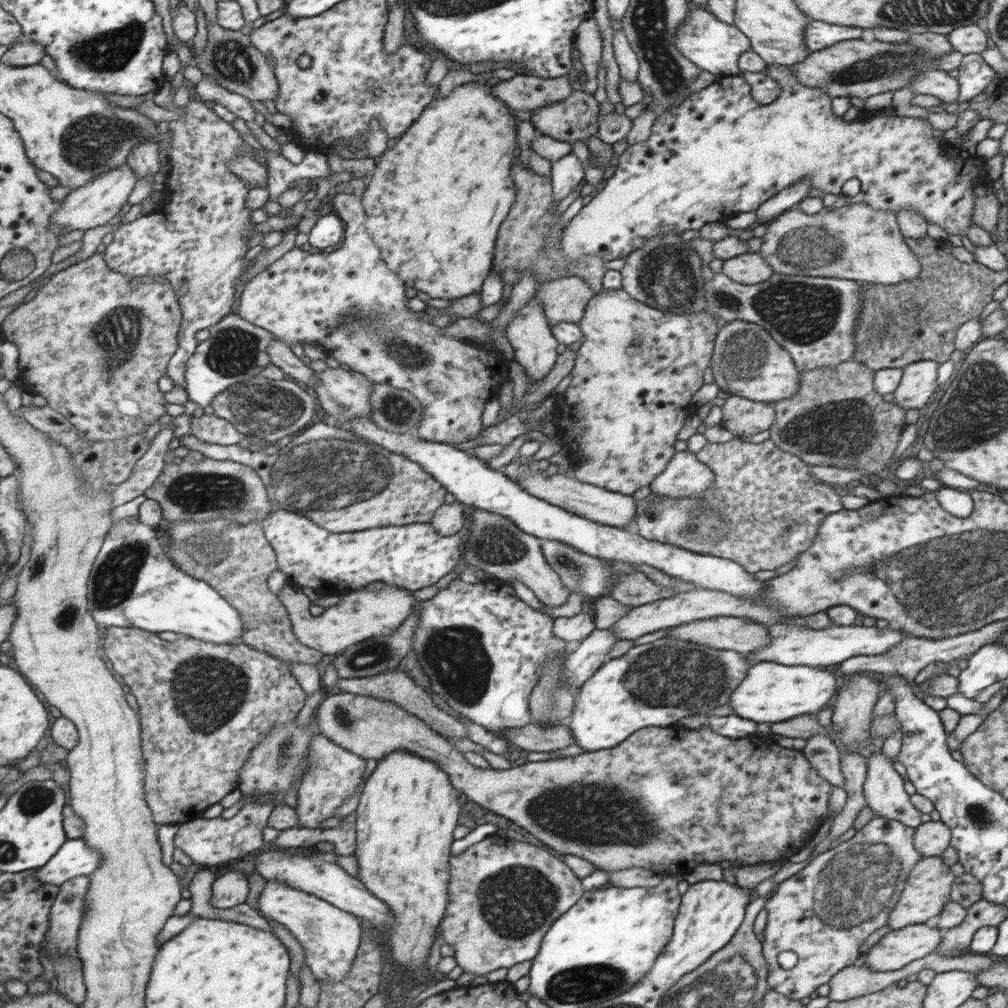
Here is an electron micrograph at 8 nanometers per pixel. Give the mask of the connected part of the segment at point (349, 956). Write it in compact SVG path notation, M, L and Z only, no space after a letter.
M268 881L258 902L258 908L266 918L270 918L289 928L289 932L303 945L306 962L314 972L319 984L340 983L347 978L354 966L355 952L361 938L359 922L355 915L333 906L325 899L295 887Z

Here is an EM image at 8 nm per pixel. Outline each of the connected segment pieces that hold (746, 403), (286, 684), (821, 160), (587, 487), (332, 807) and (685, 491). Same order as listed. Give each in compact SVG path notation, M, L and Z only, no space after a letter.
M729 395L721 410L720 425L734 438L753 436L772 425L775 409L771 403L760 403Z
M107 627L104 629L106 638L104 640L104 648L102 653L109 658L111 669L120 677L121 681L131 686L133 694L137 696L141 706L149 706L149 708L141 708L141 722L143 722L143 754L147 758L146 772L146 796L149 805L152 807L154 819L159 825L162 824L182 824L193 822L195 819L203 818L204 810L211 810L211 806L220 803L230 792L237 790L240 784L240 772L246 762L250 760L251 753L264 740L271 731L279 725L285 725L291 721L295 721L299 710L305 706L308 694L298 683L297 677L284 661L277 659L273 655L269 655L264 651L251 648L245 644L237 645L217 645L210 642L203 642L193 637L183 637L176 641L169 642L161 640L157 633L151 633L142 629L125 629L123 627Z
M778 65L776 67L767 66L769 72L774 73L777 77L778 86L780 86L779 96L775 99L775 102L767 105L759 105L753 99L750 94L750 86L746 80L742 77L741 72L737 75L728 75L715 80L710 85L700 89L697 92L691 93L685 101L673 105L671 108L667 108L667 111L663 111L659 117L654 118L653 125L651 126L649 137L641 143L636 143L631 146L627 146L626 150L618 156L618 164L615 167L615 172L612 177L609 177L603 188L599 192L593 192L591 194L591 200L582 206L578 213L571 218L571 220L562 228L563 229L563 242L559 242L561 251L565 254L565 257L569 261L577 261L579 258L585 257L585 255L595 255L601 257L601 259L615 260L624 259L627 254L631 254L633 250L645 246L645 243L649 238L655 238L663 236L663 233L667 231L677 231L682 233L684 230L699 230L701 226L708 222L717 222L730 219L736 213L751 212L758 208L763 201L774 196L779 191L787 189L787 186L793 185L793 183L799 183L799 181L809 181L809 185L813 190L819 190L822 194L836 194L840 195L842 185L849 179L856 179L859 181L859 191L856 196L846 200L846 202L864 202L869 205L873 210L889 210L890 212L898 212L900 208L910 208L916 210L921 216L924 222L929 224L936 224L943 228L948 234L955 234L960 236L966 234L968 226L974 226L974 222L971 220L973 214L973 205L975 204L975 187L981 184L985 184L985 187L990 187L993 182L987 180L987 174L985 174L985 166L981 160L977 160L975 154L967 157L967 162L963 160L963 157L959 156L959 149L951 150L951 162L949 162L949 156L947 156L947 150L941 148L941 144L931 136L931 126L927 121L919 120L919 118L906 118L905 116L886 117L882 115L873 116L873 118L867 118L867 120L852 120L847 123L833 115L830 107L830 99L825 91L815 87L806 87L791 75L789 68L786 66Z
M512 461L505 465L503 474L513 481L515 478L519 478L519 481L516 483L525 492L531 494L531 496L562 508L571 514L582 516L587 520L591 520L591 522L621 529L628 528L627 526L633 527L634 525L636 518L636 500L632 496L619 494L615 491L608 491L602 487L593 486L585 482L579 482L578 479L573 478L572 475L567 476L560 472L545 477L544 470L537 471L534 465L527 467L513 463Z
M318 734L310 742L308 752L310 767L304 772L304 777L297 791L296 814L297 825L308 828L320 828L321 824L335 816L335 812L355 796L359 785L365 778L365 759L353 754L350 750L335 744L330 738Z
M685 450L674 454L649 487L653 496L699 498L712 484L714 473L710 467L699 462L694 453Z

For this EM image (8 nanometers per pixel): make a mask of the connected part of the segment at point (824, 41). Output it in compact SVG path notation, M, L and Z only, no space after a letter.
M808 21L804 28L804 42L810 52L821 50L842 40L859 39L862 28L829 24L823 21Z

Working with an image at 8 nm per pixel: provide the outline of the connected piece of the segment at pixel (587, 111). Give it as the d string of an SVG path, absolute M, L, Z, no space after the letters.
M572 90L567 98L549 103L545 107L535 108L530 113L530 122L538 134L571 146L579 141L585 144L590 136L597 133L598 103L591 93L585 90Z

